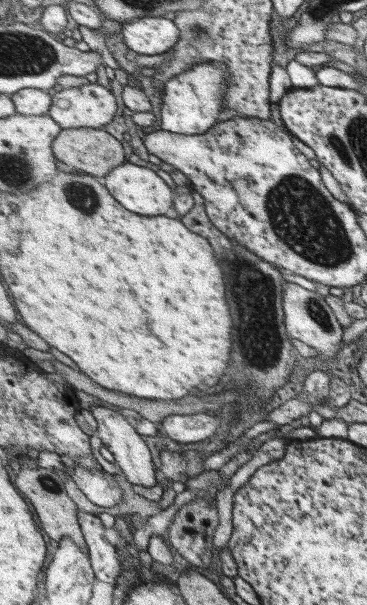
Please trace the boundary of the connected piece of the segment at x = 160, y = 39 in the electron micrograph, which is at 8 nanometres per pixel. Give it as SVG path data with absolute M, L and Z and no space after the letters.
M145 17L123 24L125 43L138 54L159 55L173 49L180 41L180 27L165 17Z

